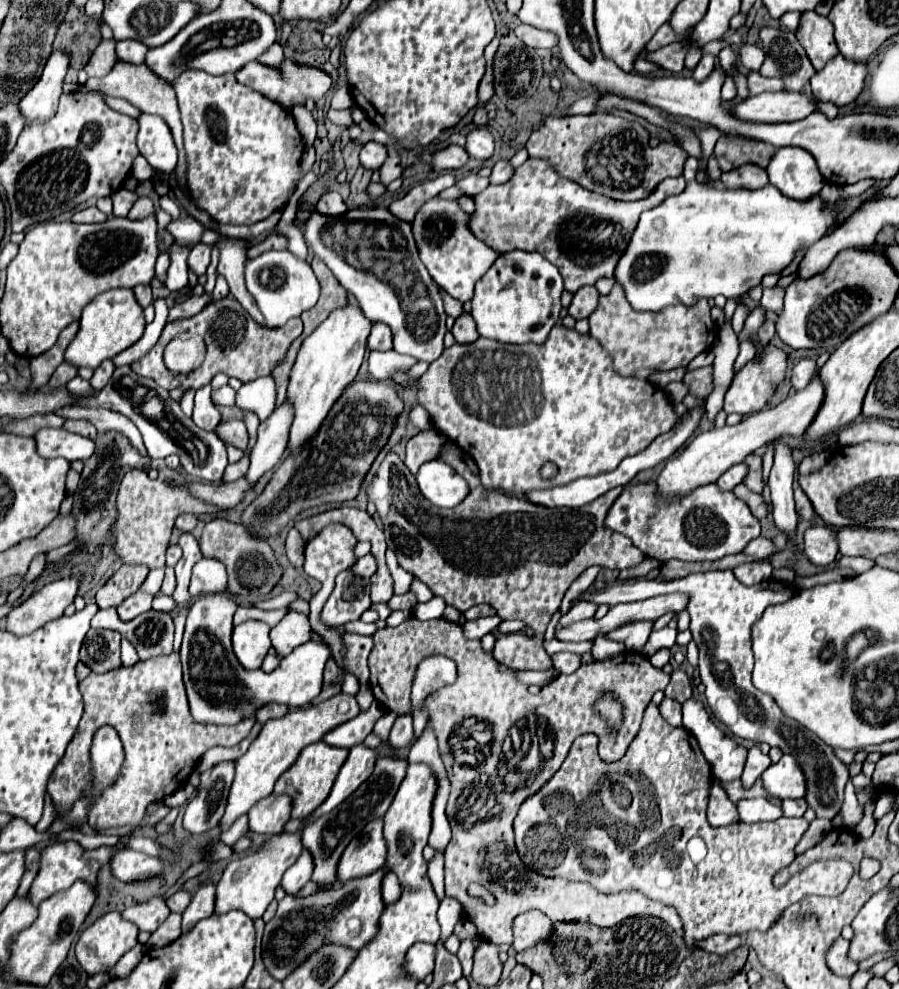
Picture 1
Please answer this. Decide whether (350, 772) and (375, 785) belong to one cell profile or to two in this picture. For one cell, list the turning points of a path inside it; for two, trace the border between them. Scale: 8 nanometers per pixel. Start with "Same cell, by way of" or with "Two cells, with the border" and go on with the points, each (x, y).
Two cells, with the border (307, 823), (311, 824), (313, 821), (320, 819), (321, 815), (326, 815), (329, 811), (343, 803), (345, 799), (348, 799), (373, 774), (378, 758)

